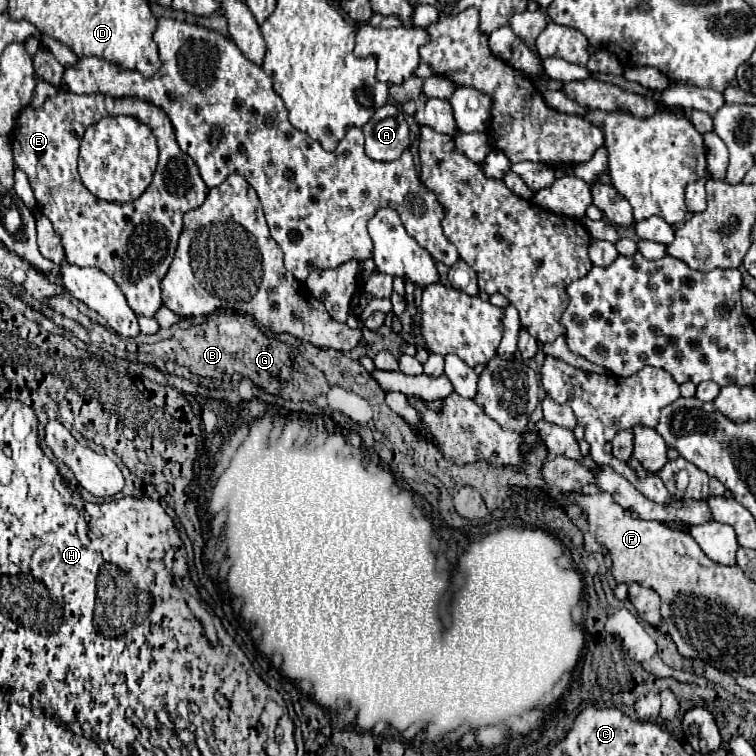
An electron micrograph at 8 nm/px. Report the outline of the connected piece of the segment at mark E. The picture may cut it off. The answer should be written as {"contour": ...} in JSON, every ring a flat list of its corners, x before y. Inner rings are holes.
{"contour":[[60,91,48,97,42,107,26,107,12,133,14,165,28,175,38,209,46,215,62,239,66,263,96,267,104,271,126,295,134,313,154,317,162,307,160,281,168,273,184,215,200,207,208,187,200,177,196,163,178,147,170,119,154,105,138,99,82,97],[108,115,136,117,148,125,158,141,158,167,150,187,130,203,110,203,94,197,80,181,76,161,84,131]]}

